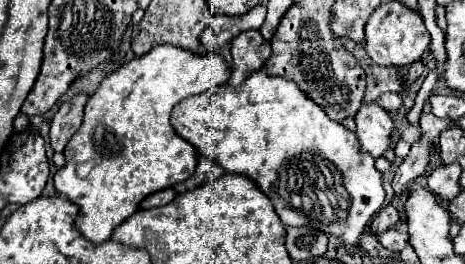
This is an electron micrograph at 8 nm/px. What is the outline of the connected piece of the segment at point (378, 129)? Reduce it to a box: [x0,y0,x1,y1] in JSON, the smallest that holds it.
[355,103,393,157]

